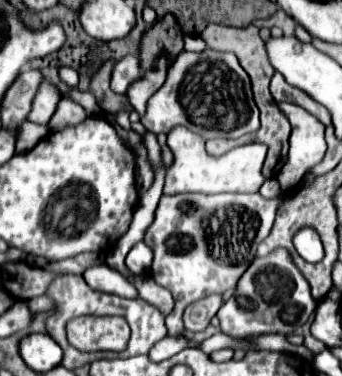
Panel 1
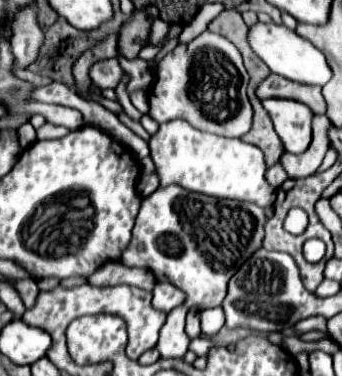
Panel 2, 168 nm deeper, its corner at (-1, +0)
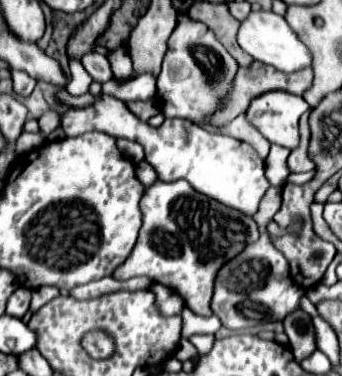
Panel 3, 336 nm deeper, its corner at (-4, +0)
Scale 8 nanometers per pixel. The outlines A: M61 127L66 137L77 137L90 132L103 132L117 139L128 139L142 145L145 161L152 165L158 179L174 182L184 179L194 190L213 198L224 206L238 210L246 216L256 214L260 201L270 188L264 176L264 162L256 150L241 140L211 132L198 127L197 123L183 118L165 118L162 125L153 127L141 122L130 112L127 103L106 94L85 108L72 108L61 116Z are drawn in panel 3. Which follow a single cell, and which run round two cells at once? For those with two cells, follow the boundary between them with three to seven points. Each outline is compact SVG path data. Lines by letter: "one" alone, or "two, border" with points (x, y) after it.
A: one

